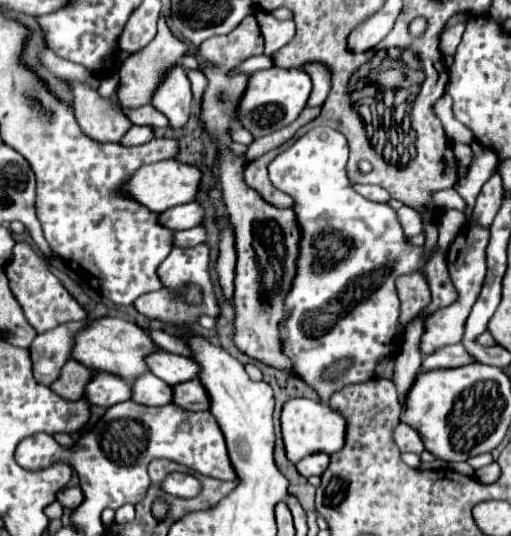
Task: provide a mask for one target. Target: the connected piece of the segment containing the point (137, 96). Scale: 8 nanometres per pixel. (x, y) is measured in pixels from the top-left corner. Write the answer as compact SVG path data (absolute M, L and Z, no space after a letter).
M161 16L159 18L159 32L153 38L153 42L149 42L139 52L131 54L129 60L125 60L125 64L121 66L121 70L119 70L121 86L117 90L117 100L129 108L139 108L143 104L149 104L149 100L153 98L153 88L157 88L157 84L161 84L161 76L165 76L167 68L171 64L181 64L181 60L187 54L189 54L187 44L183 44L179 38L173 36L173 32L169 30L169 26L165 22L165 16Z

